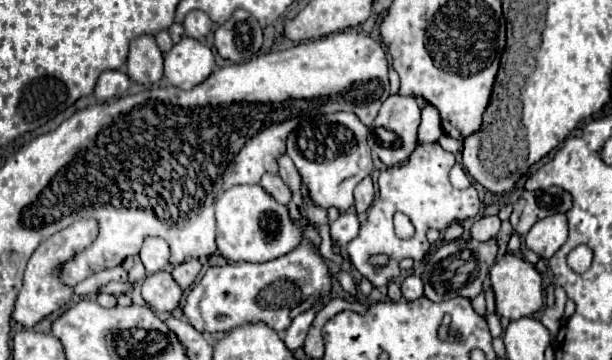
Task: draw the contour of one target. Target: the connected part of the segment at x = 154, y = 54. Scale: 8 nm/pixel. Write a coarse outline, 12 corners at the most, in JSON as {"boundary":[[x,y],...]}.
{"boundary":[[154,34],[130,42],[126,72],[156,84],[164,60]]}

